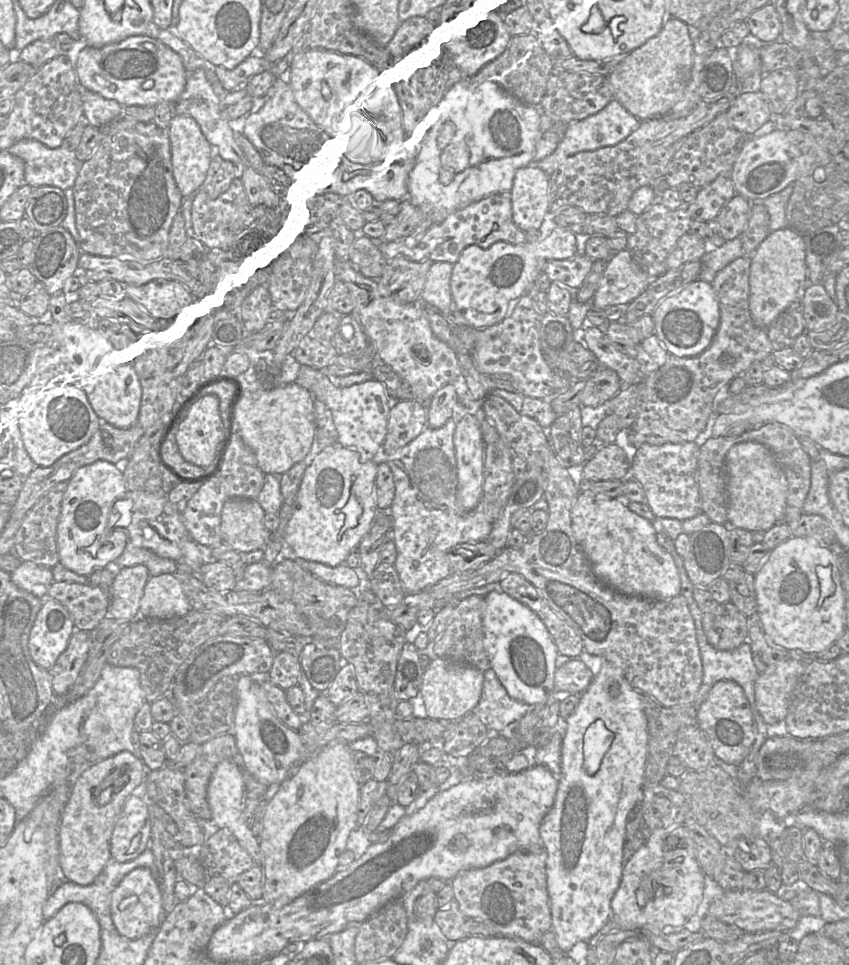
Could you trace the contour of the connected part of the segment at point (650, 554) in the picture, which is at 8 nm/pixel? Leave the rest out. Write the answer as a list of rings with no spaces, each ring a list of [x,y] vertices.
[[[579,492],[571,509],[574,537],[587,556],[595,576],[610,588],[629,596],[670,600],[681,594],[678,569],[670,553],[657,542],[653,524],[630,511],[619,500]]]

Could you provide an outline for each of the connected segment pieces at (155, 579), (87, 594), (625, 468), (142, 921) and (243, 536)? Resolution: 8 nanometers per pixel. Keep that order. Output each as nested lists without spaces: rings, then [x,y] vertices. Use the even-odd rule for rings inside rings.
[[[174,574],[150,576],[140,600],[139,615],[147,619],[171,619],[186,615],[191,605]]]
[[[54,580],[47,596],[67,609],[75,630],[92,631],[108,615],[110,599],[98,586]]]
[[[611,443],[583,464],[582,477],[588,481],[623,480],[629,475],[629,467],[627,453],[617,444]]]
[[[140,867],[129,872],[112,893],[111,917],[117,931],[130,940],[142,938],[158,930],[161,913],[161,892],[150,869]]]
[[[227,498],[221,510],[222,541],[234,550],[244,553],[265,548],[270,538],[270,532],[265,528],[263,519],[265,512],[256,499]]]

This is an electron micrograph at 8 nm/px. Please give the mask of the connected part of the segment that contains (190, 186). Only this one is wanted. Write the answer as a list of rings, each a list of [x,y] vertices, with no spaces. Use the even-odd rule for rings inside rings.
[[[174,114],[168,126],[173,175],[183,197],[192,197],[202,186],[214,148],[189,115]]]

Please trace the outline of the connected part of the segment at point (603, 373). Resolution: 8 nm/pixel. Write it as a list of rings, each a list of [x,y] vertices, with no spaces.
[[[600,367],[588,379],[581,396],[581,405],[597,407],[611,399],[621,389],[616,371]]]

